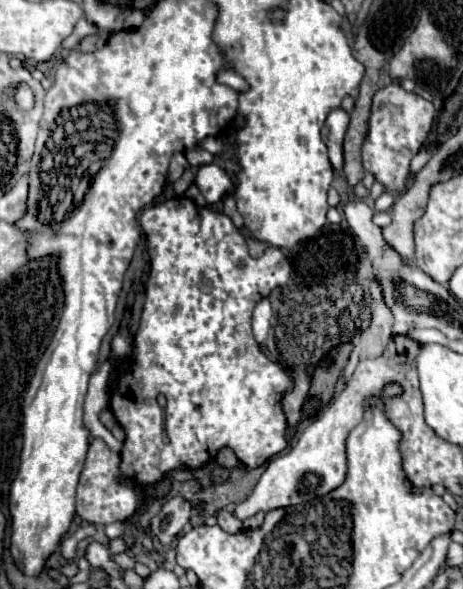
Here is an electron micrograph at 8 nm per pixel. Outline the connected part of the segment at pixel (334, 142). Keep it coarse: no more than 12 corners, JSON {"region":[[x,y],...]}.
{"region":[[343,108],[329,112],[321,130],[329,160],[343,168],[343,136],[349,124]]}

